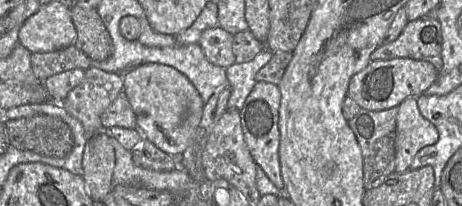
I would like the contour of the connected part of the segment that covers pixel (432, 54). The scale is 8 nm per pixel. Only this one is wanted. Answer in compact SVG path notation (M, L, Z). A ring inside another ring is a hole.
M424 16L409 21L398 38L384 42L370 55L373 60L411 58L432 63L439 71L443 66L441 57L441 25L436 17Z

